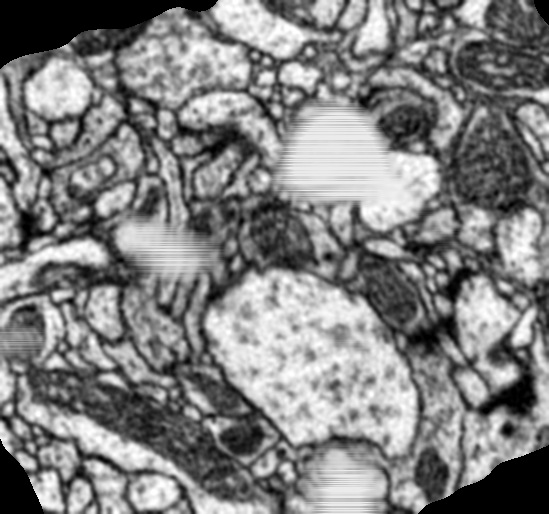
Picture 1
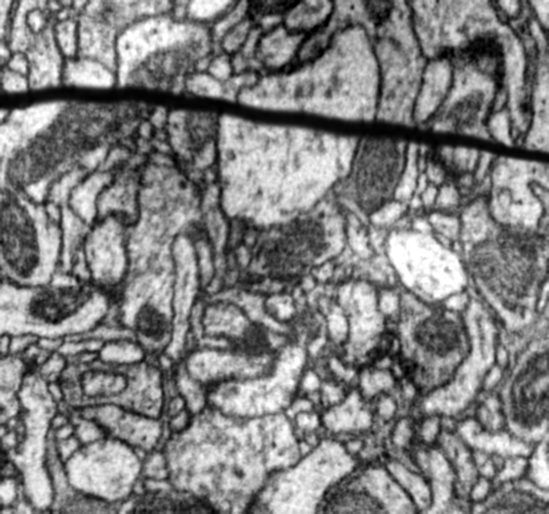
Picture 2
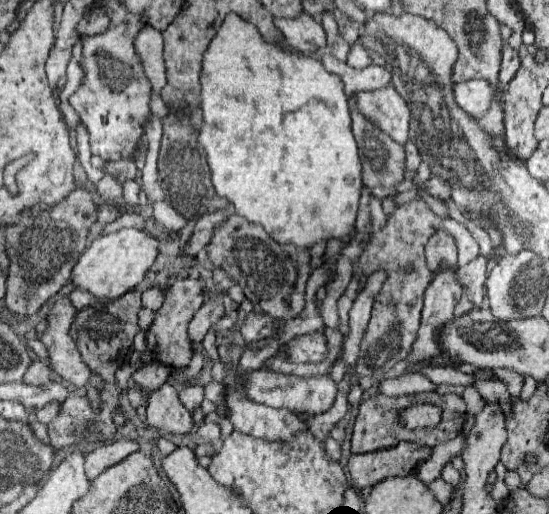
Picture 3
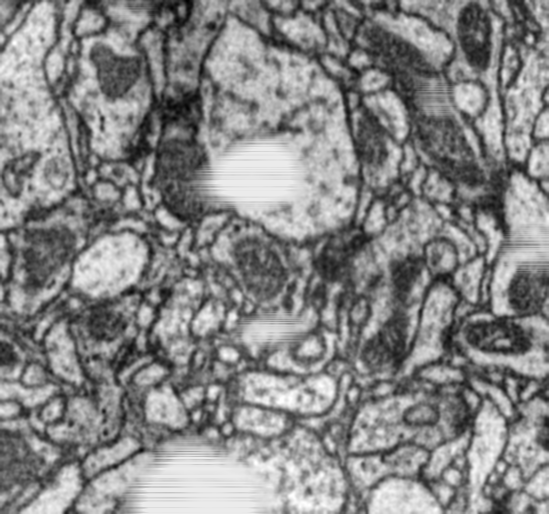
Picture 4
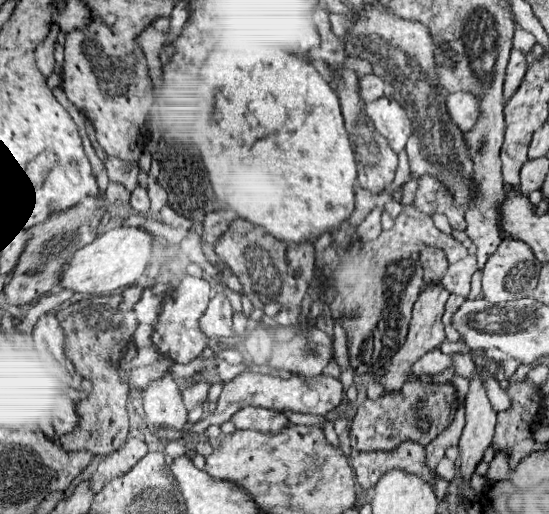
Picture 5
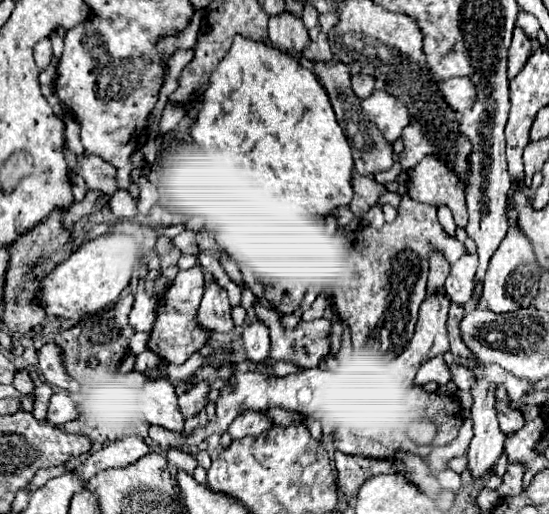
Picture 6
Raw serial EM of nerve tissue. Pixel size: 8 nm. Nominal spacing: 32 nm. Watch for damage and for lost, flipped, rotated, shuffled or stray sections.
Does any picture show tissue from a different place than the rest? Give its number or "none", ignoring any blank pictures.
none

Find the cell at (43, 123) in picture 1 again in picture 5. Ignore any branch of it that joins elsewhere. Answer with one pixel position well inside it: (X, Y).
(440, 486)

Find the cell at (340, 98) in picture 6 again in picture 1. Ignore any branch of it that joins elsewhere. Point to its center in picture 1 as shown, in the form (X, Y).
(202, 387)

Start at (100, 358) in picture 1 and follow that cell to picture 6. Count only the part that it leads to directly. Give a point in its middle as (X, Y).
(377, 280)

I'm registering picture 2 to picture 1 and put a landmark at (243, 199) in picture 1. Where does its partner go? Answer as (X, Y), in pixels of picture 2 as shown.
(259, 288)

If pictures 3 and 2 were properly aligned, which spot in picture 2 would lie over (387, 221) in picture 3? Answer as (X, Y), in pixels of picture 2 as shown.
(190, 191)

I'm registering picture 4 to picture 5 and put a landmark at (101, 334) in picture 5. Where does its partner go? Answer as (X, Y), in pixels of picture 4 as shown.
(107, 341)

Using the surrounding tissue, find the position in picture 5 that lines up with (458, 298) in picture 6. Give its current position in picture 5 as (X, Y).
(455, 293)

